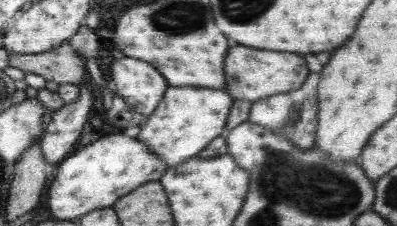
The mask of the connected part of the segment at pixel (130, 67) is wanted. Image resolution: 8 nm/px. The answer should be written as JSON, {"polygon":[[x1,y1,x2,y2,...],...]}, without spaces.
{"polygon":[[122,57,111,63,111,88,144,117,149,117,164,98,168,86,163,73,146,60]]}

